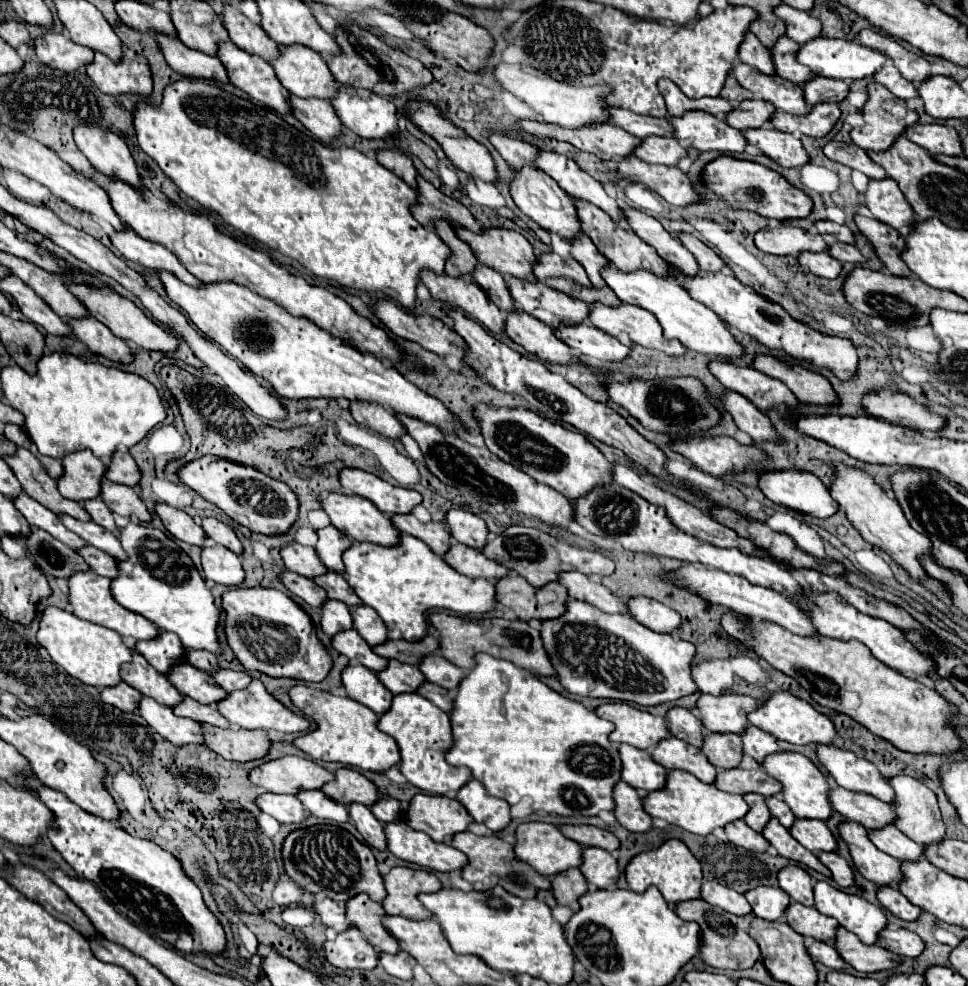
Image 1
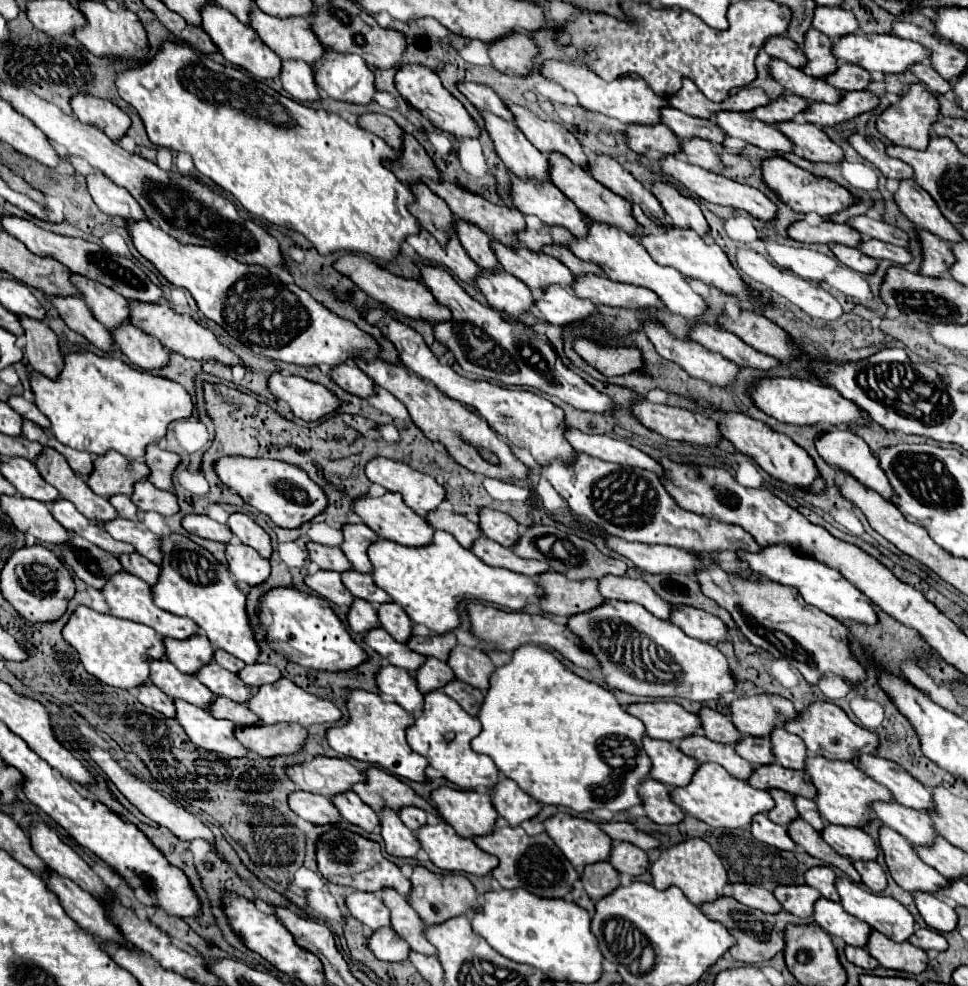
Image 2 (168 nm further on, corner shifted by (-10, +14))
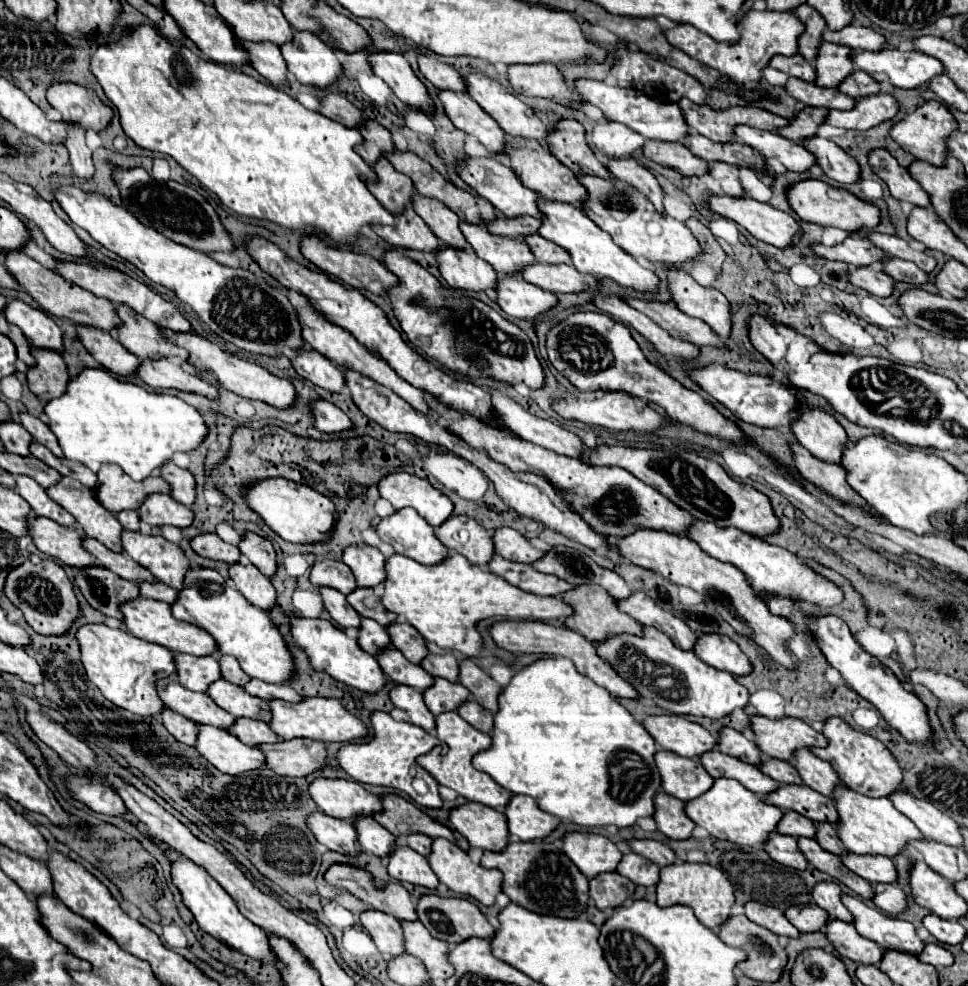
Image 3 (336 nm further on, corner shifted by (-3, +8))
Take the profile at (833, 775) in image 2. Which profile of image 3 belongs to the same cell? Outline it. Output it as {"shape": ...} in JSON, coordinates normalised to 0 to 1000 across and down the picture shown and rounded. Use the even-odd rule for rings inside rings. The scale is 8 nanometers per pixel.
{"shape":[[[878,799],[864,801],[864,819],[868,826],[868,834],[862,838],[870,856],[882,866],[901,866],[901,868],[917,868],[934,864],[942,852],[955,852],[952,844],[944,840],[944,834],[930,826],[917,809],[897,809]]]}

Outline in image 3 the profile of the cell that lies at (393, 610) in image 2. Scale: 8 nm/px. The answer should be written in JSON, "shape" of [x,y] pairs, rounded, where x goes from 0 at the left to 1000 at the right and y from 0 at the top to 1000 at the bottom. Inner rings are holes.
{"shape":[[[409,631],[401,635],[401,643],[405,647],[405,655],[413,659],[424,671],[434,673],[442,665],[440,649],[432,645],[432,639],[426,637],[426,633],[419,631]]]}

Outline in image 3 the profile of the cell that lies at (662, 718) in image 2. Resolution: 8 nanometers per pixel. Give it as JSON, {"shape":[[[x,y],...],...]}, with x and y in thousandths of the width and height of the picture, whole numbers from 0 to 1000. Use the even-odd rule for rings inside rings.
{"shape":[[[671,726],[665,730],[665,736],[680,757],[707,769],[723,769],[725,765],[740,761],[742,755],[742,746],[707,726]]]}

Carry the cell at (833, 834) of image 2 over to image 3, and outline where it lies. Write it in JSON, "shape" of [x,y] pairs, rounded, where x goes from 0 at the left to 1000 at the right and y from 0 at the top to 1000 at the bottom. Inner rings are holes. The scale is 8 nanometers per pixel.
{"shape":[[[874,866],[870,868],[870,874],[876,882],[886,886],[888,890],[901,895],[901,897],[926,897],[928,884],[919,870],[915,868],[886,868],[886,866]]]}

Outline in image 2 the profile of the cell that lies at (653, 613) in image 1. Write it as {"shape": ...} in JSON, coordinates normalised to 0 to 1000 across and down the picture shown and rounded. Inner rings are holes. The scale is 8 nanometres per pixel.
{"shape":[[[693,615],[693,625],[691,629],[701,635],[710,645],[716,645],[716,647],[722,647],[726,651],[747,651],[751,649],[751,637],[749,633],[737,625],[737,623],[730,623],[722,617],[714,617],[714,615],[701,615],[701,617],[695,617]]]}

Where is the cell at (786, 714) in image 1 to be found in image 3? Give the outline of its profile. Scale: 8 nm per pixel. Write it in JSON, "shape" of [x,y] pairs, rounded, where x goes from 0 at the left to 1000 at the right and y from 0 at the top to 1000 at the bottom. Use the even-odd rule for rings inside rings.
{"shape":[[[868,728],[853,730],[849,744],[857,751],[857,755],[853,759],[839,759],[839,763],[845,769],[857,773],[860,779],[866,783],[868,791],[876,799],[880,799],[882,803],[888,803],[893,807],[899,807],[899,809],[915,809],[928,801],[934,801],[932,781],[930,781],[926,769],[921,767],[921,763],[909,751],[905,751],[903,746],[893,744],[888,740],[882,740]]]}

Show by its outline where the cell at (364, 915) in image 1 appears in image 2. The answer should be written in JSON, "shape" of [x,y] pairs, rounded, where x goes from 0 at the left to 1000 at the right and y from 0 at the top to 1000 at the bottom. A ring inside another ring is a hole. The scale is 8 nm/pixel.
{"shape":[[[398,901],[392,903],[394,913],[404,925],[404,941],[423,955],[425,963],[435,966],[435,968],[449,968],[449,959],[443,959],[443,955],[437,949],[437,933],[433,927],[423,919],[423,915],[410,907],[410,903]]]}

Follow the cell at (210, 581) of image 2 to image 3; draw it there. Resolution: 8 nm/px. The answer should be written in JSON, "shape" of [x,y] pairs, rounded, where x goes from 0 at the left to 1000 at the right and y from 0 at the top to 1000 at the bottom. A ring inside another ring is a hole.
{"shape":[[[198,576],[192,582],[190,592],[192,596],[186,598],[182,613],[178,613],[180,627],[215,639],[223,647],[227,661],[240,663],[258,688],[267,688],[281,694],[295,694],[304,688],[304,665],[300,663],[300,657],[291,647],[289,639],[279,629],[279,625],[273,619],[260,615],[240,594],[240,590],[233,590],[219,576]]]}

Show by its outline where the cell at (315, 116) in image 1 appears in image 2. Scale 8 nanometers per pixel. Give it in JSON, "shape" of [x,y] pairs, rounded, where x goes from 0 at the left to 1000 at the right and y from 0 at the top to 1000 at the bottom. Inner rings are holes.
{"shape":[[[292,63],[290,69],[290,83],[292,89],[307,101],[311,103],[327,103],[332,101],[330,95],[330,87],[323,79],[323,71],[321,67],[317,67],[315,63]]]}

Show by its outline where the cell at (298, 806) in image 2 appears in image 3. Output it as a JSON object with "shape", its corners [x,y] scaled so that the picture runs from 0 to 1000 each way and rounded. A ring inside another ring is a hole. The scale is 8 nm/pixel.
{"shape":[[[326,824],[318,832],[320,842],[324,844],[326,852],[335,856],[339,862],[357,866],[357,868],[372,868],[374,860],[370,856],[370,846],[364,836],[357,832],[349,832],[343,828],[337,828],[333,824]]]}

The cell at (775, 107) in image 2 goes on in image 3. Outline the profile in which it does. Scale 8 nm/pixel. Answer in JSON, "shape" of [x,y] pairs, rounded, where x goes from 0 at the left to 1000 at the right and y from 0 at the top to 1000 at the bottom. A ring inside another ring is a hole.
{"shape":[[[835,108],[829,114],[824,114],[822,120],[812,130],[806,130],[804,136],[818,144],[829,144],[833,140],[841,140],[845,136],[845,128],[851,126],[853,118],[855,118],[853,110]]]}

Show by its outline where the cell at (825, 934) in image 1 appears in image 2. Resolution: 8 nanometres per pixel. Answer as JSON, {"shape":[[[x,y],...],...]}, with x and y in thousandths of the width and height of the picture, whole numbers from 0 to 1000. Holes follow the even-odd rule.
{"shape":[[[846,911],[842,915],[840,933],[850,943],[871,951],[871,955],[879,957],[879,959],[894,959],[896,947],[900,943],[894,935],[889,935],[887,931],[881,931],[877,925],[873,925],[873,921],[867,915],[852,913],[852,911]]]}

